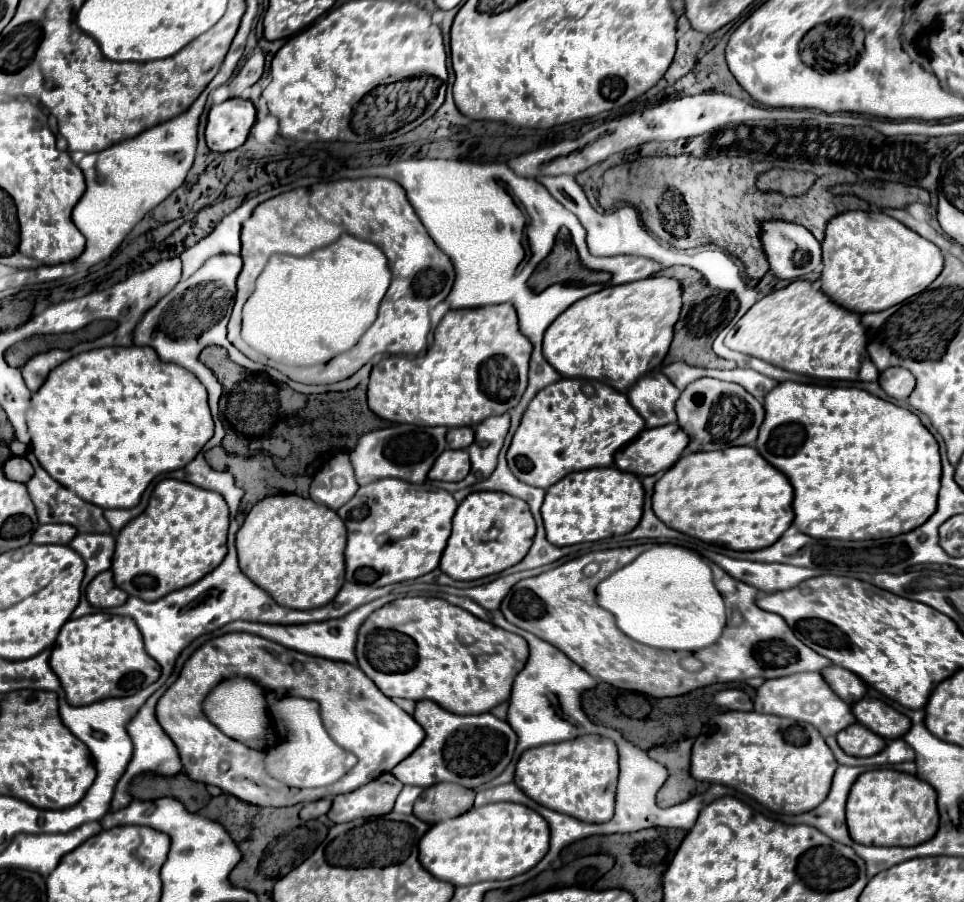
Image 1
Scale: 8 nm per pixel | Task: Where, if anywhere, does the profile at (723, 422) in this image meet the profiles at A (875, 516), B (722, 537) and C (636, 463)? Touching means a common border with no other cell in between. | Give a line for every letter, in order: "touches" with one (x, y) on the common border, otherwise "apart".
A: touches (762, 422)
B: touches (718, 449)
C: touches (685, 435)

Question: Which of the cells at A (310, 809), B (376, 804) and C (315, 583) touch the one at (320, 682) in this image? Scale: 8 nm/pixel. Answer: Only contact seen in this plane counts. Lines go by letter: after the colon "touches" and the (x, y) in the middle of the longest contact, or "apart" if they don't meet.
A: touches (317, 799)
B: touches (361, 784)
C: apart

